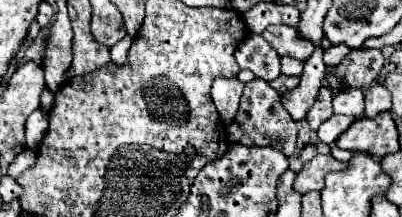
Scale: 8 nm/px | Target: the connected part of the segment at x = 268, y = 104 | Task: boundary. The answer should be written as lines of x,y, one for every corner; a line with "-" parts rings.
257,77
245,85
237,119
233,125
227,127
227,137
229,141
243,145
271,145
275,149
281,149
287,157
291,157
291,153
295,151
297,125
291,119
291,115
285,111
281,103
281,95
265,79

